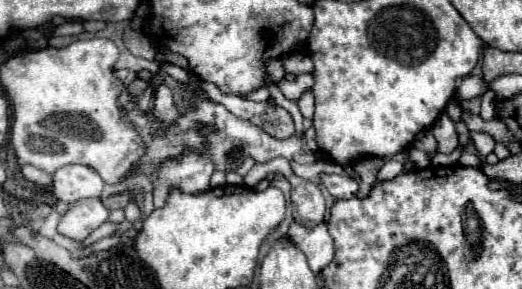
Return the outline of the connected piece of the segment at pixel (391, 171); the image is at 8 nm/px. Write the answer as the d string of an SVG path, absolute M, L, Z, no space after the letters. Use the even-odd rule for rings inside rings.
M385 160L385 164L383 164L383 168L379 170L377 178L379 178L379 180L391 180L391 178L395 178L401 170L403 170L403 164L401 164L401 162L397 162L397 160Z

